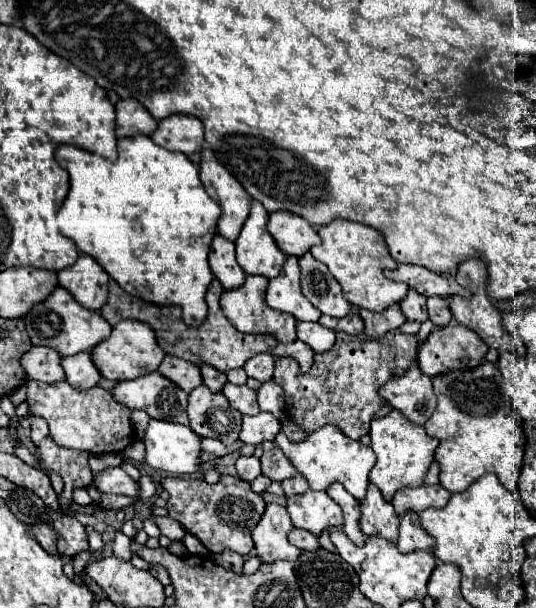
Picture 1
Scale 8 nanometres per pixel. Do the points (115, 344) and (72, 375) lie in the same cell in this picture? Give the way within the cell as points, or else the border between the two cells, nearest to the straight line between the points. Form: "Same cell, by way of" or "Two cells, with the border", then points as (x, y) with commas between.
Two cells, with the border (90, 352), (91, 358), (93, 359), (95, 366), (99, 369), (99, 372), (101, 373), (102, 377)

